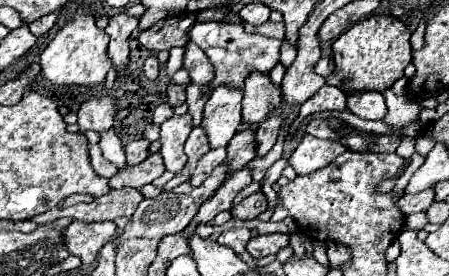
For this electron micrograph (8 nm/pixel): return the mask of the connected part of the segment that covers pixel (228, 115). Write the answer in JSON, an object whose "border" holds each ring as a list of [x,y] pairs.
{"border":[[[218,86],[208,98],[202,112],[202,128],[208,134],[210,146],[226,146],[242,124],[240,116],[242,92],[232,90],[230,86]]]}

